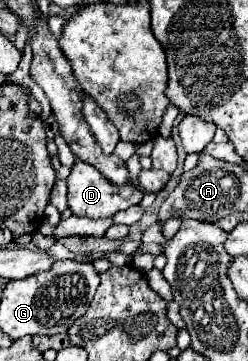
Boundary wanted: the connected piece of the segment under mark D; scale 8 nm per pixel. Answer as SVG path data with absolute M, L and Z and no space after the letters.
M76 159L76 165L72 167L72 173L68 177L68 205L72 215L88 217L88 219L100 219L100 217L112 217L118 211L124 211L132 205L138 205L142 201L144 193L136 185L114 185L110 183L102 173L98 173L96 167Z

